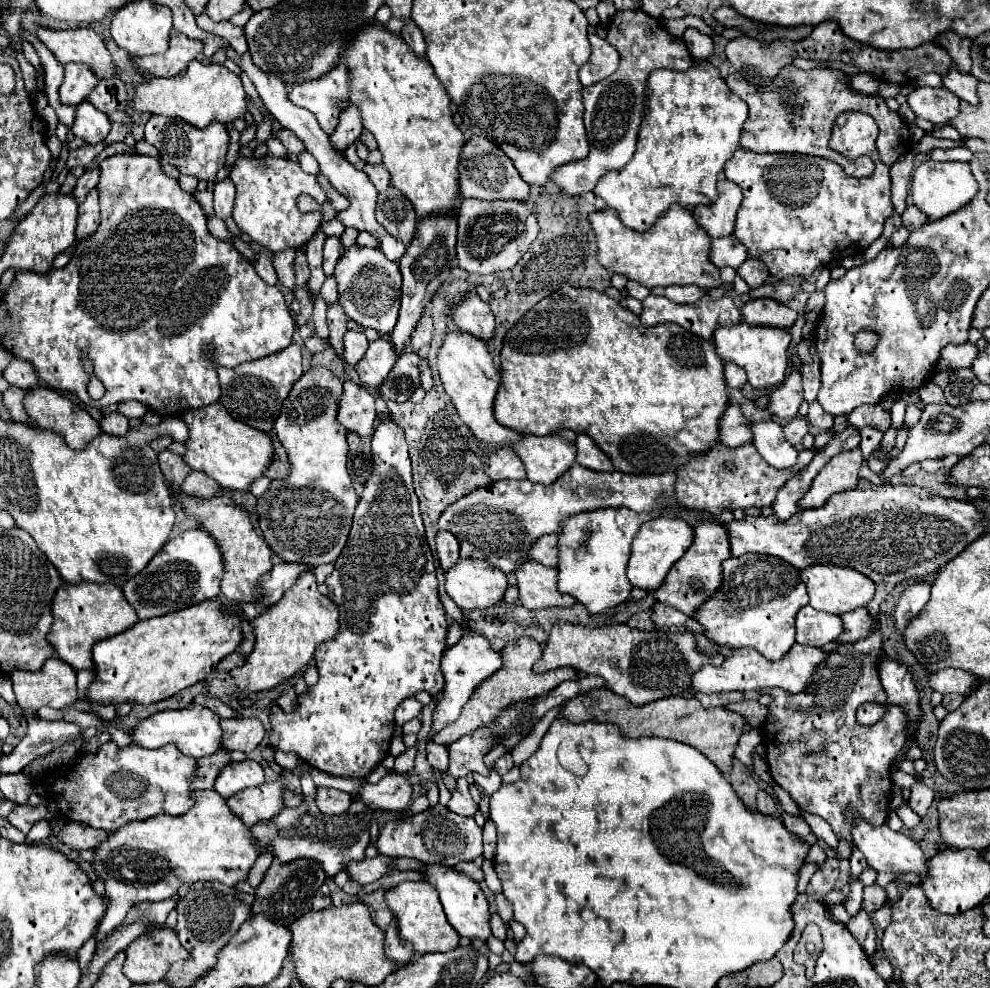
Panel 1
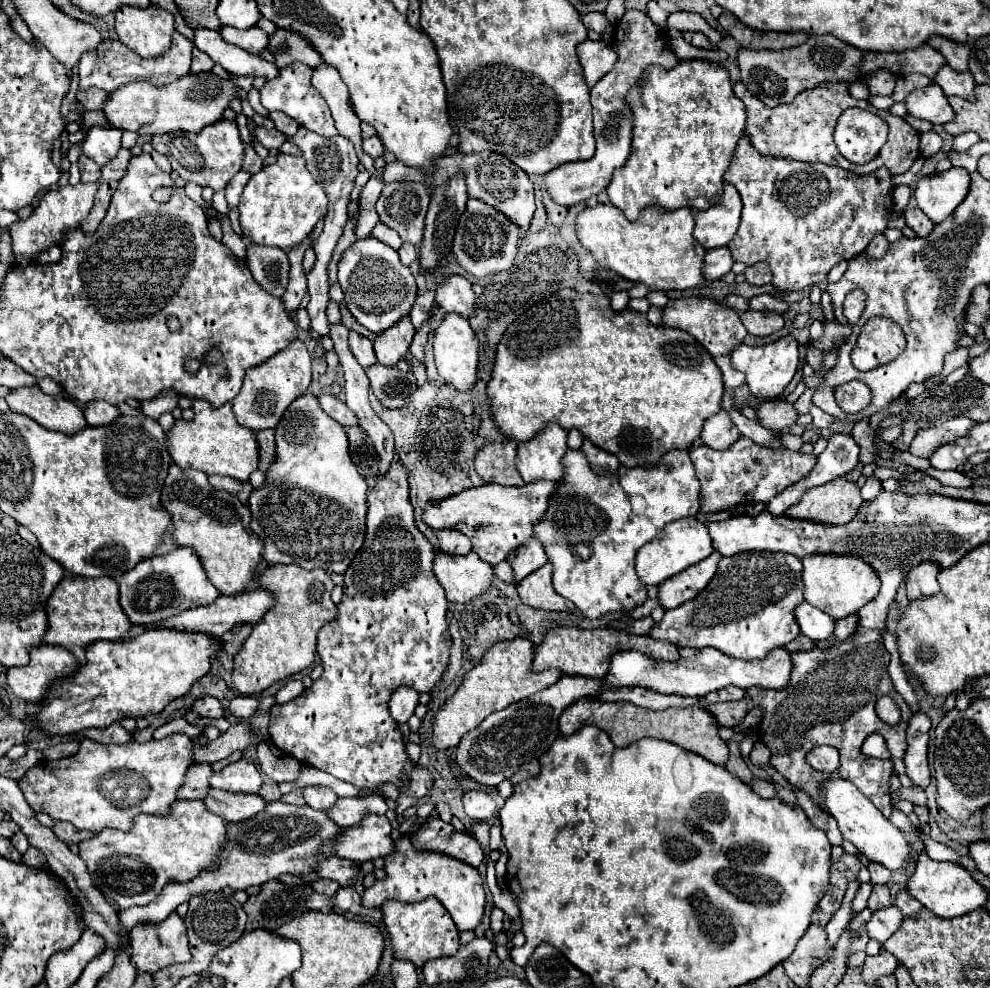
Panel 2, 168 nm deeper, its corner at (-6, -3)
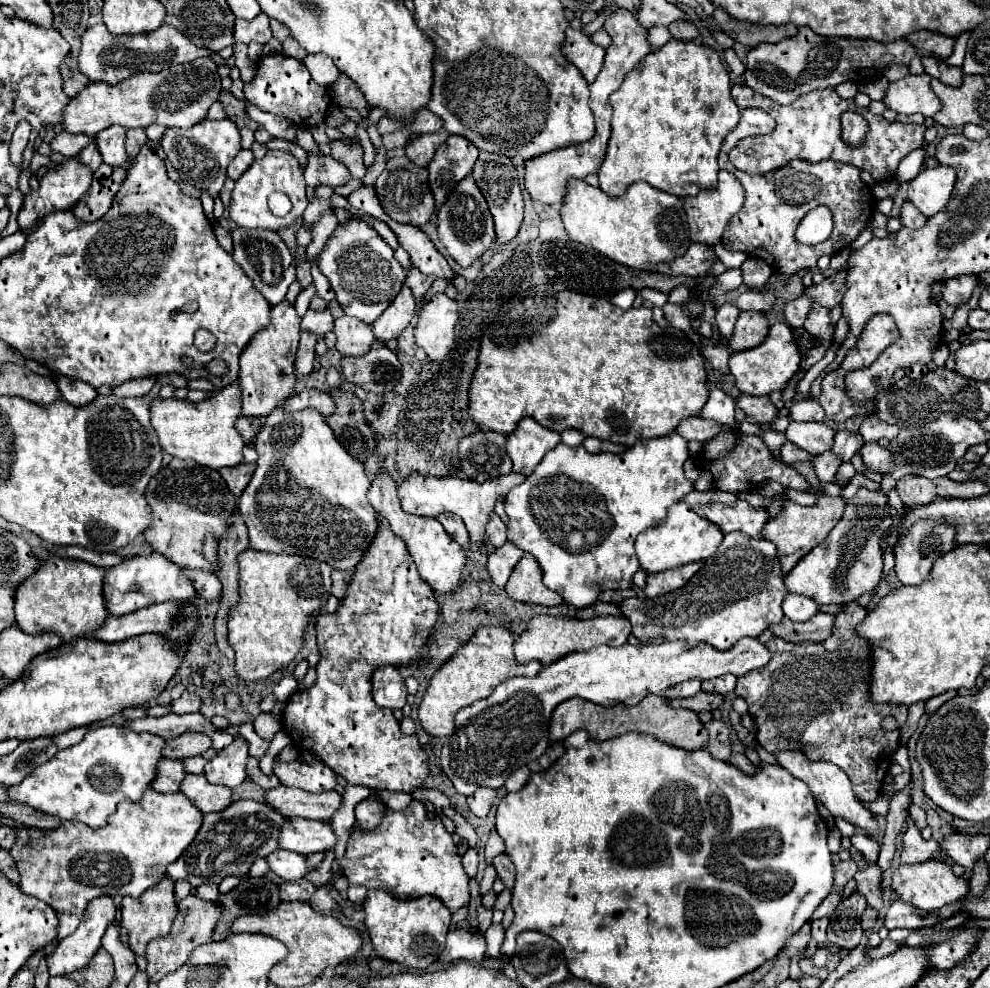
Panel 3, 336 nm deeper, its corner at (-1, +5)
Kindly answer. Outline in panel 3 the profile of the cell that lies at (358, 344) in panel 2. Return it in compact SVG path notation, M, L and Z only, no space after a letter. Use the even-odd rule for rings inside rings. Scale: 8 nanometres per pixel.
M349 315L339 317L335 321L335 335L337 335L337 351L345 357L361 357L371 349L373 333L371 327L365 323L357 323L357 319L349 319Z

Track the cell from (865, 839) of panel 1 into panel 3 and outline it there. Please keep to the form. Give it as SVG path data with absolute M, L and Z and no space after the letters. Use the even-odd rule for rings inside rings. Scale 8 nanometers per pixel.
M783 751L781 755L775 755L775 759L793 777L803 779L809 785L809 789L815 795L815 799L819 799L829 809L829 813L833 817L841 817L847 823L851 823L851 825L867 831L871 837L875 837L875 833L879 831L877 817L859 801L859 797L855 795L855 791L851 787L849 777L845 775L845 771L841 771L837 765L831 765L831 763L825 763L825 761L809 761L809 759L805 759L805 755L801 751Z

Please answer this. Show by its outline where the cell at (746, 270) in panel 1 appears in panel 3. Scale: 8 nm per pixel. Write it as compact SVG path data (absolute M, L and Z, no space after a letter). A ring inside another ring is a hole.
M753 257L745 259L745 263L741 265L741 271L743 271L743 283L749 289L761 289L773 273L773 269L763 259L753 259Z

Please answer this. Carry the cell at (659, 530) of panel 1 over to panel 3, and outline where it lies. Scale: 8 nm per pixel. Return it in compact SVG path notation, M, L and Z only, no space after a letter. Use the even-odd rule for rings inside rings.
M681 501L669 507L669 515L665 523L651 527L649 531L643 531L637 537L635 551L637 551L637 559L643 571L659 573L659 571L667 571L673 567L681 567L691 561L707 559L721 545L721 539L723 535L721 531L717 531L717 527L713 527L713 523L709 523L707 519L701 519L685 501Z

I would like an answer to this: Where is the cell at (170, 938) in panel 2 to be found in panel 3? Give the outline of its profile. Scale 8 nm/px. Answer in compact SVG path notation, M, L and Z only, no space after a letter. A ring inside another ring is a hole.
M169 877L161 879L161 883L157 883L157 887L151 887L149 891L145 891L145 895L141 895L137 899L125 897L121 901L121 925L129 931L129 947L139 957L145 957L145 949L153 939L167 937L171 933L175 915L177 915L177 903L173 897L173 883L169 883Z

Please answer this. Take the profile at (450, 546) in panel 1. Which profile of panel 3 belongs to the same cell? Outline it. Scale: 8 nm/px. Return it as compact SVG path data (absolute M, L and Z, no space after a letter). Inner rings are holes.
M439 515L437 521L445 527L445 531L447 531L457 543L461 543L461 547L467 547L467 543L469 543L469 533L467 533L467 527L465 527L463 519L457 519L457 515Z

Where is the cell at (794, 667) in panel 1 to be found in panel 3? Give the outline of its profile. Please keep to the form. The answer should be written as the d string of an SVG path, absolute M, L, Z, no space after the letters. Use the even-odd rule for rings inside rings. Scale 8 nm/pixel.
M741 639L741 643L735 643L727 651L719 651L707 643L687 649L683 641L665 641L659 645L603 645L585 653L569 653L545 667L537 677L513 677L501 683L487 701L483 699L461 709L453 735L443 743L441 765L455 789L463 795L471 795L477 787L499 789L513 771L543 755L551 745L551 713L565 699L581 697L603 707L617 703L637 705L645 695L663 695L667 687L679 685L681 681L707 681L727 673L739 677L767 665L769 659L771 653L759 639Z

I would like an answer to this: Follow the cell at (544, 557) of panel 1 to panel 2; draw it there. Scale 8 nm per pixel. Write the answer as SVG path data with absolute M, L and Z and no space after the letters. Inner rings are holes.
M528 539L522 547L518 547L516 557L510 561L514 581L520 583L526 575L540 569L544 563L548 563L548 557L544 553L544 547L536 539Z

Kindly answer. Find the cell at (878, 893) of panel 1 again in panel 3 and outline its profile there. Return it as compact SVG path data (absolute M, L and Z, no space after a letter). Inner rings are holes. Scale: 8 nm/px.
M869 865L865 871L859 871L855 875L857 881L857 891L867 899L867 903L881 911L883 909L883 875L879 865Z

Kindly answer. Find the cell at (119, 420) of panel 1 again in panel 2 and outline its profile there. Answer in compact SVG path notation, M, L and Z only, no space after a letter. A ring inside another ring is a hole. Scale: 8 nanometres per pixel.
M88 403L84 407L84 419L88 421L88 425L98 427L98 425L108 425L112 423L116 417L120 415L118 407L110 405L110 403Z

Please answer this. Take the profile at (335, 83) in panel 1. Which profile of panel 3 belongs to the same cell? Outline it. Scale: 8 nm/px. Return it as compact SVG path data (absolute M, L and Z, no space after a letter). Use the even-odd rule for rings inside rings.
M285 55L263 57L253 81L249 85L245 85L243 93L245 93L245 99L249 103L257 105L261 111L285 117L298 128L304 129L323 123L331 103L328 89L317 87L317 83L313 83L307 67L299 59L285 57Z

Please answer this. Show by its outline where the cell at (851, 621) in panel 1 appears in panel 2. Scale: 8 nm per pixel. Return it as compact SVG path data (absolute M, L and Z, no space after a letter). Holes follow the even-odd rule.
M848 615L846 619L836 619L834 621L834 635L830 639L826 639L822 643L814 643L814 645L824 649L824 647L830 647L836 641L844 641L848 635L852 635L856 631L856 625L858 625L858 617L856 615Z

